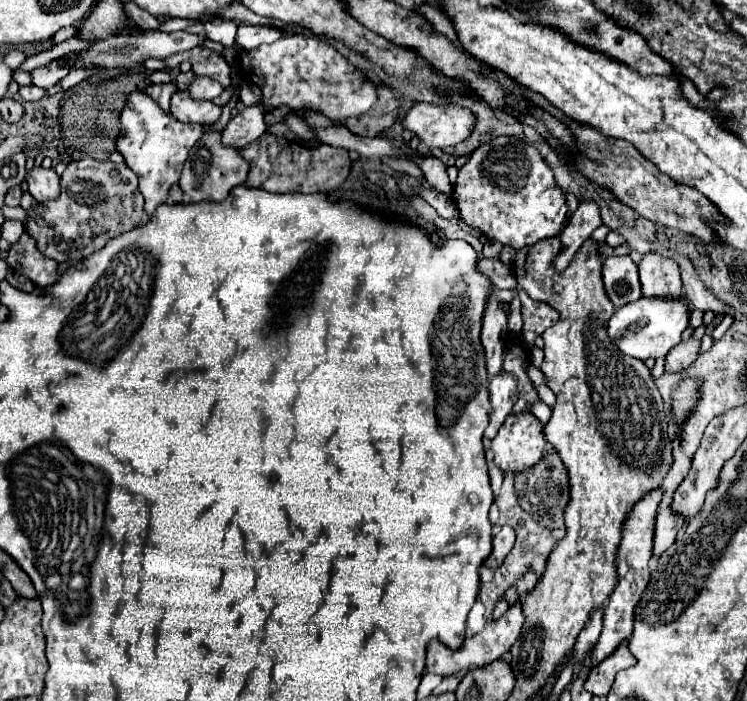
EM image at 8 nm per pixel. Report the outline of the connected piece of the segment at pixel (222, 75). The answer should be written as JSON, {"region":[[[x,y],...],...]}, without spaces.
{"region":[[[193,47],[191,51],[183,51],[167,59],[171,69],[177,69],[179,63],[183,61],[189,61],[193,65],[195,75],[205,75],[205,77],[211,77],[213,81],[219,81],[223,87],[231,87],[231,81],[229,81],[231,69],[229,69],[229,63],[221,55],[205,47]]]}

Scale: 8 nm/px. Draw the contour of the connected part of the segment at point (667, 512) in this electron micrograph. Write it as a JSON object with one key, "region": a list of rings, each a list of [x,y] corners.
{"region":[[[663,509],[657,513],[655,537],[653,537],[653,559],[659,559],[675,543],[677,531],[683,527],[685,525],[679,525],[679,517],[675,517],[671,509]]]}

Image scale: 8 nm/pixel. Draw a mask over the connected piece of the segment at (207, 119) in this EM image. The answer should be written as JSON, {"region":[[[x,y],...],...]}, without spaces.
{"region":[[[175,91],[171,97],[171,115],[183,123],[199,123],[199,125],[211,125],[215,121],[219,121],[221,117],[221,109],[211,103],[211,101],[195,101],[189,97],[189,91]]]}

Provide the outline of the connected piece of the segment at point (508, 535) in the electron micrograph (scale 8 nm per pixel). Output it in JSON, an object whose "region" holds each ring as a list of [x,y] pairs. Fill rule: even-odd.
{"region":[[[501,527],[499,533],[493,537],[493,549],[491,555],[485,559],[485,565],[491,569],[501,565],[503,557],[507,557],[507,553],[513,549],[513,543],[515,543],[515,531],[511,527]]]}

